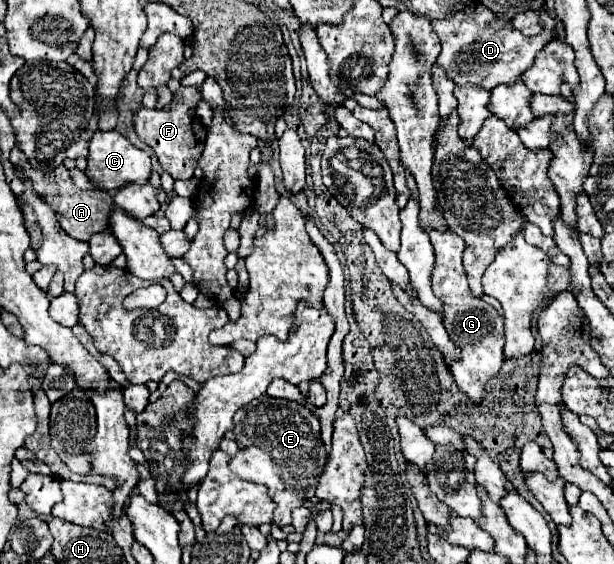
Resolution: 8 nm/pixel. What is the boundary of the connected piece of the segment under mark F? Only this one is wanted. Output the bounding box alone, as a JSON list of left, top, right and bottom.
[133,87,207,179]

